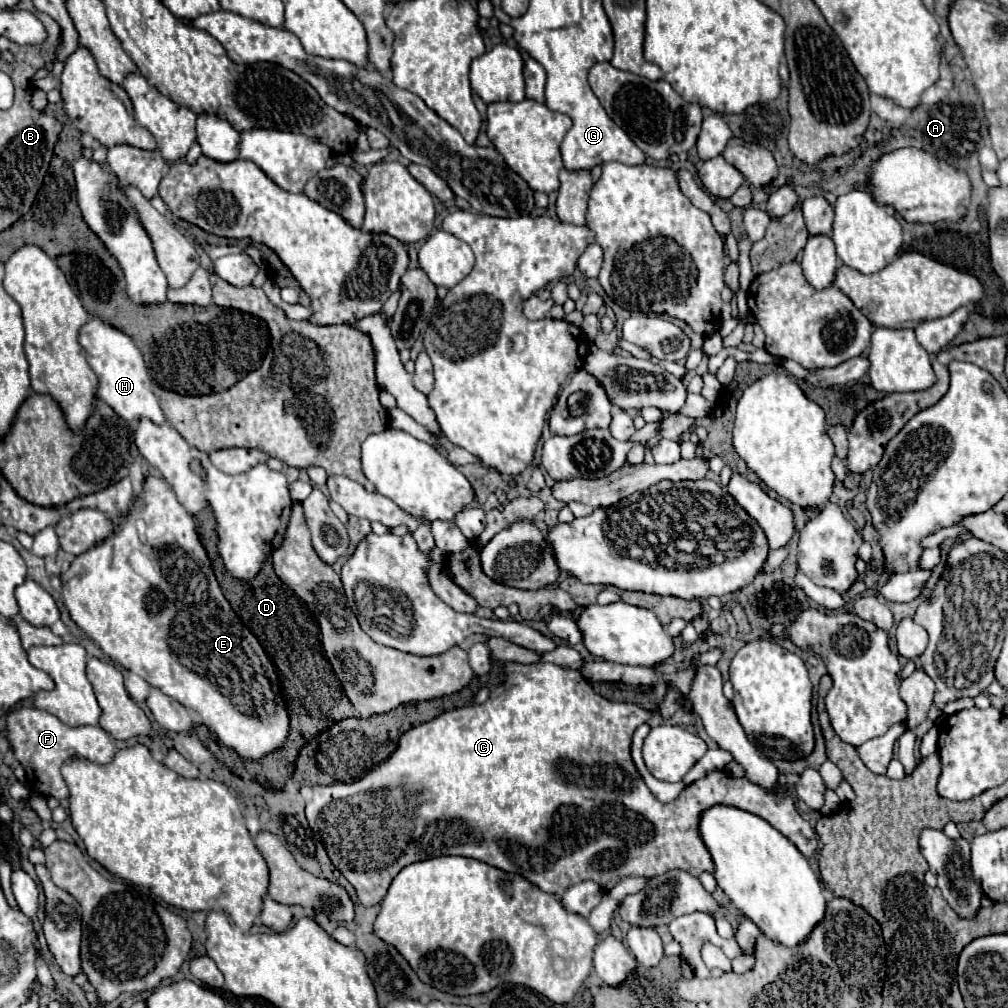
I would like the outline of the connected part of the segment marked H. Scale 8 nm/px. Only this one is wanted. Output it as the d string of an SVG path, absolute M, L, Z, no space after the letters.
M91 317L79 331L79 343L87 353L87 363L99 379L99 399L105 401L125 423L137 423L141 417L151 419L155 425L165 423L165 415L157 397L151 391L151 375L143 361L141 351L131 337L119 329L105 325L101 319Z

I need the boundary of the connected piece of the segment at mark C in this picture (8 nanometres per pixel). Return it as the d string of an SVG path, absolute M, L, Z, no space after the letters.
M507 663L505 665L507 671L507 679L503 685L495 687L489 695L489 699L483 705L471 705L471 707L461 707L461 709L453 709L453 711L445 711L443 715L435 717L429 723L421 723L417 727L413 727L411 731L403 733L399 739L399 747L397 751L381 765L377 765L371 773L367 773L363 779L357 779L353 783L335 783L335 785L323 785L323 787L313 787L313 799L307 803L305 813L307 813L307 821L309 827L315 831L315 835L321 839L329 859L333 861L333 865L343 873L343 877L355 887L359 901L365 907L377 905L393 877L407 865L415 863L415 861L425 861L431 857L439 857L439 855L461 855L461 857L471 857L471 859L479 859L487 865L493 865L497 869L509 871L509 873L517 873L521 877L525 877L527 881L535 883L539 889L553 893L553 895L563 895L563 891L567 891L567 887L573 887L575 883L581 881L595 881L603 891L611 891L621 879L625 877L645 877L645 879L653 879L657 875L663 875L665 871L671 869L683 869L695 877L699 877L703 871L713 873L713 861L711 861L711 853L707 851L707 845L703 843L703 839L699 839L699 815L703 811L707 811L707 807L715 807L715 805L729 805L729 807L739 807L743 811L749 811L753 815L759 815L761 819L765 819L769 825L773 825L781 835L785 835L791 843L797 845L797 849L805 855L805 857L815 857L817 855L817 833L815 829L797 813L795 801L787 795L785 785L779 783L777 785L777 793L769 793L763 787L747 781L747 779L735 779L735 777L727 777L723 771L713 771L707 777L691 783L689 787L683 789L683 793L671 801L671 803L661 803L659 799L655 799L655 795L651 795L649 787L643 783L633 759L631 759L631 737L633 731L647 723L647 717L651 719L651 711L641 709L639 705L633 703L615 703L615 701L607 701L605 697L597 695L593 691L593 687L587 683L587 679L569 667L559 667L555 663L535 663L535 665L519 665L519 663Z

